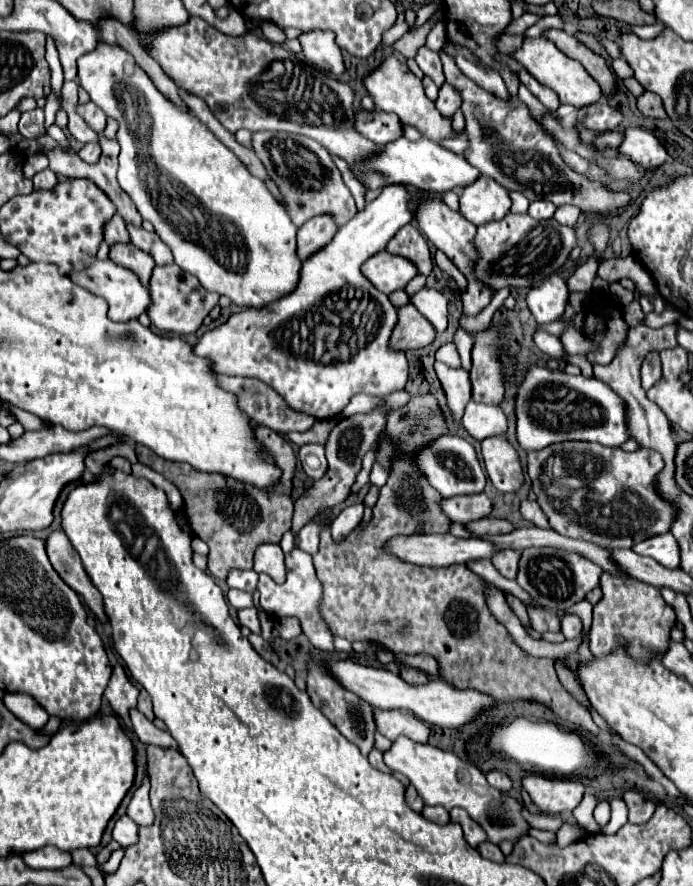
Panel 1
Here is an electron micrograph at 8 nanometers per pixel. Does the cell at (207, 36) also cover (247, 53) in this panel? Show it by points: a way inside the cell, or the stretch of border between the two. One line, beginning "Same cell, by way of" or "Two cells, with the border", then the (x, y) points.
Same cell, by way of (243, 50)

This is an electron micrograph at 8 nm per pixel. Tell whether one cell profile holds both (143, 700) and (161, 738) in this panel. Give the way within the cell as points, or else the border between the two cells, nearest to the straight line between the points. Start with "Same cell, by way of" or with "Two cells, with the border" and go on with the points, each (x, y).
Two cells, with the border (137, 708), (138, 711), (140, 711), (140, 713), (143, 713), (146, 716), (146, 719), (153, 721)

